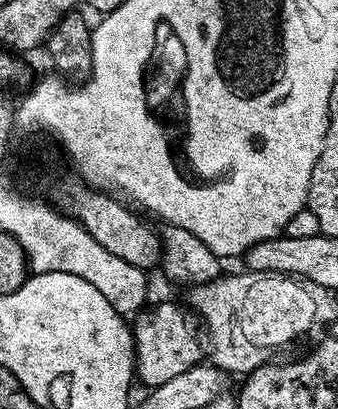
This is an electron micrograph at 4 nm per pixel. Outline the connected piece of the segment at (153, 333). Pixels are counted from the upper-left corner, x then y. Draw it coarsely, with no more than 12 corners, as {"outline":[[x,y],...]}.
{"outline":[[169,301],[131,321],[135,377],[168,383],[203,357],[194,314]]}

